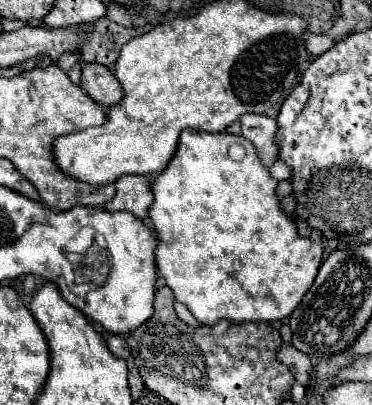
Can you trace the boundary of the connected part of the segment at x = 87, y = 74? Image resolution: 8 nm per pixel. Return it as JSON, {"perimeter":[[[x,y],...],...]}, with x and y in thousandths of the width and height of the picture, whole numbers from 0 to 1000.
{"perimeter":[[[237,156],[220,165],[220,205],[215,215],[274,264],[296,264],[328,249],[333,225],[328,210],[312,200],[306,180],[258,156]]]}

